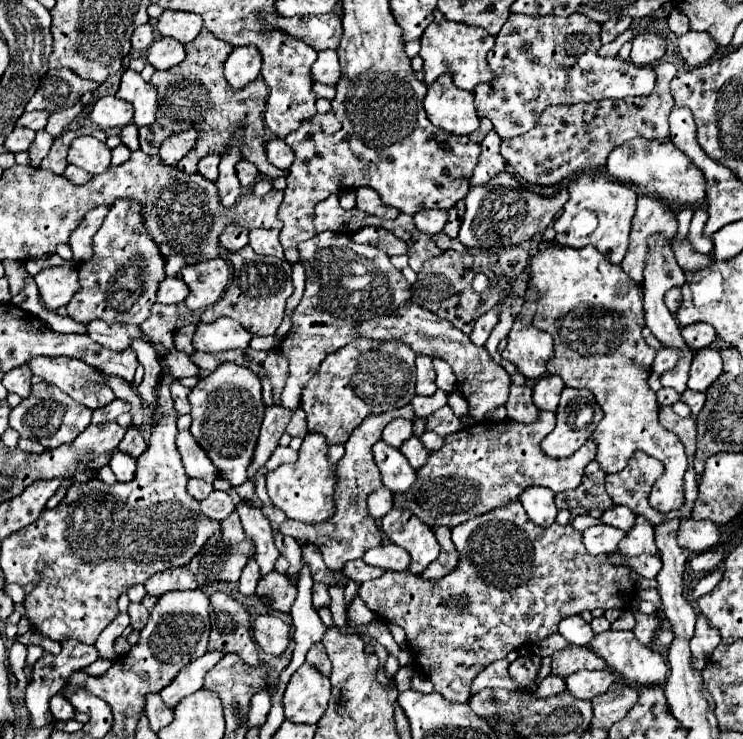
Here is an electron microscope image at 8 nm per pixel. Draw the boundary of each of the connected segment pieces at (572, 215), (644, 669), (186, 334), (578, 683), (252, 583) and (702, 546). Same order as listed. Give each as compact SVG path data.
M586 171L578 179L570 181L568 193L570 193L570 199L566 201L562 215L558 219L554 219L554 223L552 223L552 227L556 231L556 241L562 245L568 245L568 247L574 247L574 249L594 245L610 263L622 263L626 249L628 249L630 221L636 211L636 197L638 195L630 187L626 187L618 181L612 181L612 179L606 179L606 175L598 175L598 171Z
M604 631L602 635L596 635L590 645L592 645L594 653L606 661L608 669L612 673L616 673L622 681L636 685L636 687L664 685L666 675L668 675L666 659L658 651L652 651L652 649L640 645L632 631Z
M184 327L180 331L176 331L174 335L174 345L176 345L176 351L184 351L188 355L192 355L196 349L192 347L192 333L194 333L194 327Z
M608 669L602 671L578 671L566 679L566 691L576 699L592 699L606 693L614 683L614 675Z
M250 561L242 571L242 577L238 581L238 591L246 597L254 597L254 591L256 591L256 585L258 585L260 577L262 577L260 567L254 561Z
M682 519L678 527L678 545L692 551L704 553L706 549L714 549L720 543L720 529L710 521L694 521Z

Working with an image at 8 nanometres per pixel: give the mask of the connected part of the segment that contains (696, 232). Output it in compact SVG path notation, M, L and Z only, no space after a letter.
M698 207L696 213L694 213L694 217L692 217L692 223L690 223L688 241L694 247L694 251L704 253L704 255L710 255L712 253L712 239L702 237L702 229L704 229L706 219L708 219L706 217L706 207Z

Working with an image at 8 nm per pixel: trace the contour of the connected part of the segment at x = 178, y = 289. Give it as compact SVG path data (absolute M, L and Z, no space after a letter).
M166 277L158 287L158 303L180 303L186 295L188 287L178 277Z

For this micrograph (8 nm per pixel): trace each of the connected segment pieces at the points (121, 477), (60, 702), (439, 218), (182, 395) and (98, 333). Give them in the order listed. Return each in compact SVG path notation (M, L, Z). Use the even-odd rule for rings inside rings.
M114 451L114 455L110 457L108 463L116 475L118 481L130 481L134 477L134 469L136 469L136 459L132 455L126 455L122 451Z
M58 693L50 699L50 713L54 715L56 721L66 721L66 719L74 717L74 707Z
M430 209L430 211L418 211L418 215L414 215L414 225L424 231L424 233L440 233L444 223L448 219L448 213L442 209Z
M174 381L172 387L170 387L170 391L172 391L172 395L174 395L176 411L178 411L180 415L190 413L190 403L188 403L188 393L190 393L190 389L188 389L188 387L182 387L178 381Z
M102 319L86 323L86 329L88 329L88 337L92 337L102 347L114 349L114 351L122 351L130 347L130 339L142 335L136 325L128 325L128 323L108 325L108 323L102 323Z

